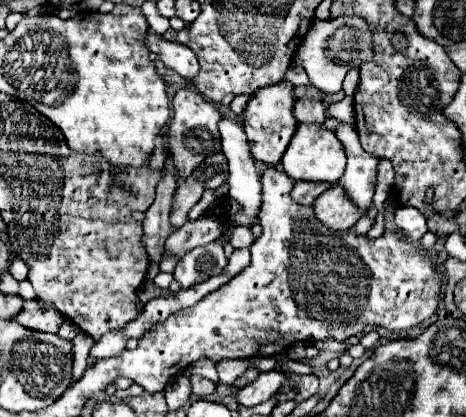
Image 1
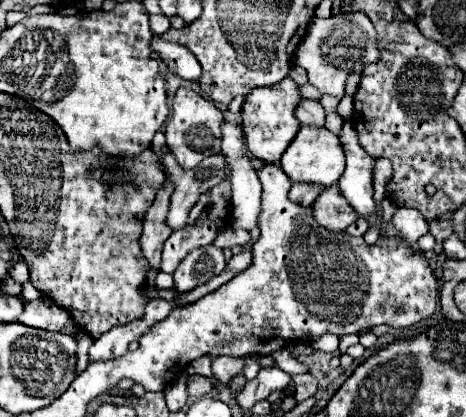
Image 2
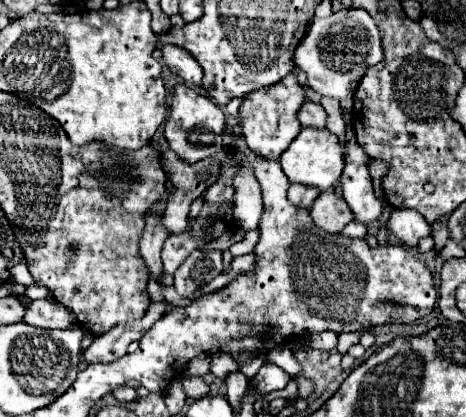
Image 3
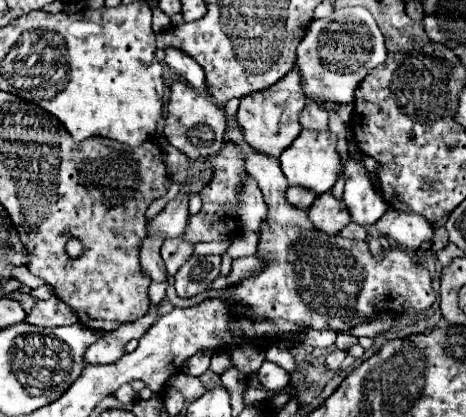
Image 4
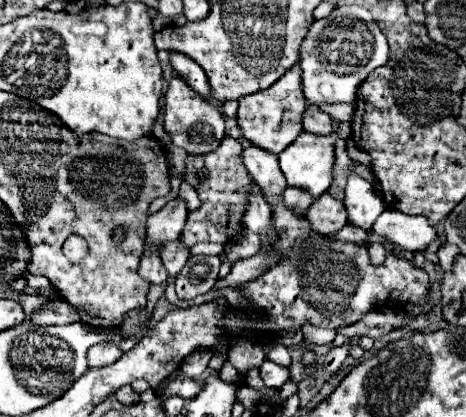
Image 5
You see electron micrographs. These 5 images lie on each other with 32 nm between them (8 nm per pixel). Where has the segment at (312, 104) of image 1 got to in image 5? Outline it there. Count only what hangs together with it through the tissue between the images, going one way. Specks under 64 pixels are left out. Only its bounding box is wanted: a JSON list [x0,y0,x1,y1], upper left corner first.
[302,108,332,136]

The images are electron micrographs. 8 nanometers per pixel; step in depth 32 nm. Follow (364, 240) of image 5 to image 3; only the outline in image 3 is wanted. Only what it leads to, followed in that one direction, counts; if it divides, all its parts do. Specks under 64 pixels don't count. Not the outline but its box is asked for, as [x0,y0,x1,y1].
[344,222,366,238]

